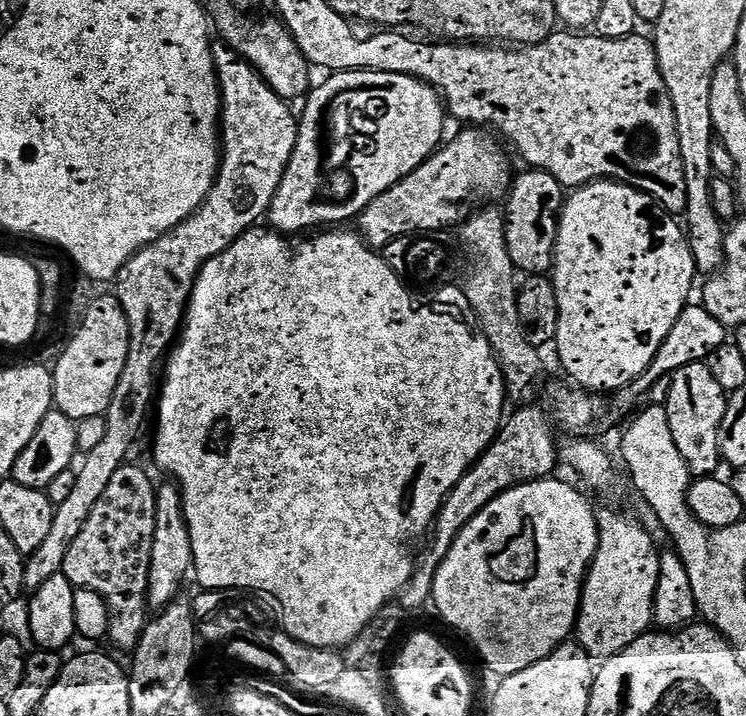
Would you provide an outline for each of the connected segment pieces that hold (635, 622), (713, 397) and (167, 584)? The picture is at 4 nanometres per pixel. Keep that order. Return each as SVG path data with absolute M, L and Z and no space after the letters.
M601 511L598 516L600 545L596 556L584 577L584 589L580 595L580 613L576 615L575 639L581 648L588 651L593 661L603 662L618 654L628 644L633 644L639 636L653 627L654 590L658 586L660 552L652 541L652 536L636 520L623 516L620 512Z
M707 363L682 366L682 370L672 373L671 377L670 394L664 409L670 422L670 434L674 436L674 446L678 446L678 454L682 454L688 471L693 477L703 478L713 475L717 471L715 468L721 467L722 464L722 457L720 455L720 427L722 426L722 418L726 414L729 393L724 392L722 386L718 386L714 374L710 374Z
M165 481L156 492L154 543L151 551L150 582L147 584L148 604L151 609L168 607L180 595L186 572L193 567L193 547L190 546L189 528L186 526L180 487L175 481Z

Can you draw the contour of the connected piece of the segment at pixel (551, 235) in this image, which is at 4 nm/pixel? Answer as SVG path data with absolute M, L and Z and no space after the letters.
M524 170L513 179L507 193L508 205L503 205L504 237L512 265L517 273L542 276L551 273L556 258L556 235L560 229L560 214L564 211L566 190L548 172Z

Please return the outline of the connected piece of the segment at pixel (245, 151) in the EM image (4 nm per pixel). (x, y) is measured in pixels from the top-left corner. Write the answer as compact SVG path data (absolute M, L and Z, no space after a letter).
M213 43L212 58L216 67L216 81L220 84L220 170L216 174L210 194L198 211L186 218L186 222L178 225L173 232L159 236L153 244L134 253L126 262L126 266L122 266L122 270L116 275L114 295L122 306L126 322L130 326L130 350L126 354L126 366L122 366L122 378L118 378L118 386L114 386L114 398L110 398L110 406L106 413L106 434L102 437L102 443L96 449L87 452L79 461L74 491L67 496L66 502L56 505L50 535L42 541L42 546L38 546L38 550L34 550L34 554L27 556L24 561L25 589L35 590L54 575L63 573L66 554L70 551L74 538L78 538L82 526L86 526L86 518L90 518L90 510L94 510L98 498L102 498L110 478L114 478L114 474L118 474L118 470L125 467L127 460L124 459L127 458L144 419L147 416L149 419L150 409L158 392L158 365L167 357L181 329L182 319L188 307L188 296L202 266L210 262L210 258L225 252L241 234L259 225L267 217L268 208L278 193L279 183L282 182L282 176L290 164L291 155L294 154L299 126L297 113L292 113L293 105L274 94L274 90L260 77L260 73L231 44Z

